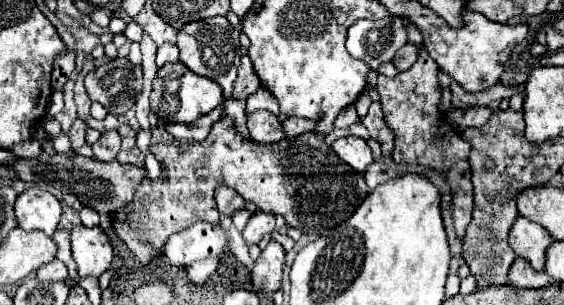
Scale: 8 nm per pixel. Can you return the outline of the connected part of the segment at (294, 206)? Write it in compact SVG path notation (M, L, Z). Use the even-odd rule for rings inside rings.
M222 116L214 122L202 142L168 140L154 144L150 150L166 172L160 172L156 182L144 176L136 188L134 200L128 202L124 210L112 214L116 236L142 266L154 266L154 260L162 256L172 234L200 220L210 224L220 222L214 204L214 190L220 184L236 190L244 200L254 202L258 210L284 216L290 228L298 228L304 234L322 234L354 214L366 198L366 184L372 190L390 178L404 176L408 170L426 172L422 166L400 166L392 158L380 158L362 178L362 174L348 168L348 164L332 152L324 136L306 132L296 138L282 138L274 144L254 144L238 134L230 116Z

